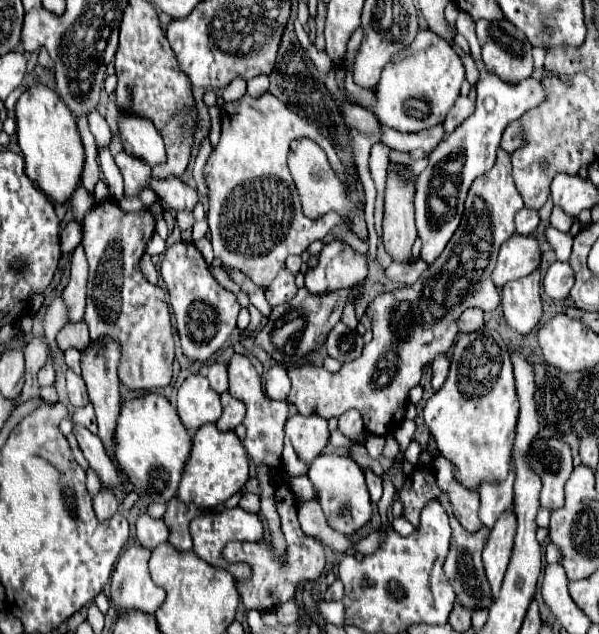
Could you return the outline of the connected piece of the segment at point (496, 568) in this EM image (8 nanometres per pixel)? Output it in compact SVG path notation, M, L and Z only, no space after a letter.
M514 504L498 518L498 522L492 528L492 534L488 538L488 544L484 548L482 560L484 560L484 570L488 576L488 582L492 586L492 594L498 596L502 588L502 580L506 574L506 568L512 558L514 550L514 532L518 528L516 514L514 514Z

